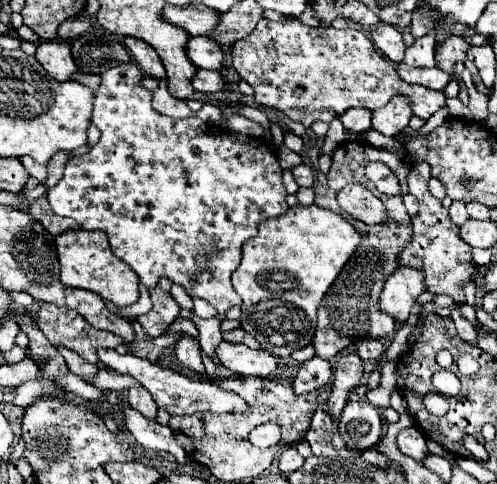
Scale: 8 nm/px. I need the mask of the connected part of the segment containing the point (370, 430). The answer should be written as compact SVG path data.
M351 400L339 418L339 432L349 450L367 450L381 440L381 416L367 400Z

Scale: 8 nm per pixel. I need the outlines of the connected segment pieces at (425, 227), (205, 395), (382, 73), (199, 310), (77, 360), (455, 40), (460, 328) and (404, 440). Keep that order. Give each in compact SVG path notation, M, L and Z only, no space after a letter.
M413 162L413 168L407 176L409 192L419 202L419 214L411 218L413 222L413 240L409 242L409 248L405 248L399 256L399 266L413 266L421 268L425 272L425 284L427 290L433 294L447 294L457 304L465 304L463 286L467 282L477 280L477 264L473 262L471 248L459 238L459 228L451 222L447 208L441 206L441 202L431 196L427 190L427 182L431 178L429 164L425 162Z
M101 348L101 352L97 352L99 360L119 372L119 374L127 374L127 376L133 376L141 386L145 386L153 400L157 402L159 408L163 408L165 412L169 414L195 414L195 412L245 412L249 406L233 392L227 392L223 388L219 388L217 384L213 382L207 382L207 380L199 380L199 378L189 378L189 376L183 376L171 368L161 368L157 364L151 364L149 360L145 358L137 358L133 354L117 354L115 350L105 350Z
M263 18L247 38L231 46L231 62L239 76L255 88L253 98L259 104L281 110L305 128L315 120L331 122L355 106L381 108L393 96L409 98L413 114L421 120L429 120L445 106L445 94L425 86L409 84L409 88L398 92L401 79L395 64L377 52L373 42L355 28L311 28L299 20L271 22Z
M191 296L193 301L194 312L202 318L211 318L217 315L217 311L210 303L197 296Z
M59 348L59 352L63 354L63 358L65 358L65 362L67 362L68 368L71 368L71 372L73 374L77 374L77 376L83 376L83 378L87 378L87 374L93 374L95 370L97 370L97 366L95 364L89 364L89 362L85 362L76 352L71 352L71 350L67 350L67 348Z
M449 36L445 38L437 50L435 50L435 62L437 68L441 68L447 74L453 74L453 64L455 62L465 62L467 60L467 50L469 50L469 42L465 38L459 36Z
M461 306L451 308L451 318L453 318L453 322L455 322L457 334L459 334L459 338L461 338L463 342L467 342L467 344L471 344L471 346L477 346L477 332L475 332L473 324L471 324L467 318L461 316L461 310L459 310L459 308L461 308Z
M415 426L399 430L399 434L397 434L397 446L399 446L399 450L405 456L409 456L409 458L413 458L417 462L423 462L425 456L429 454L421 430L417 430Z

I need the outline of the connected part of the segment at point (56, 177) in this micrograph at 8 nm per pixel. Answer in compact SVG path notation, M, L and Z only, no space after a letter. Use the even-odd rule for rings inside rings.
M57 152L57 154L47 162L47 174L49 174L47 180L45 180L45 188L47 188L47 190L53 188L53 186L61 180L63 168L65 168L67 160L69 160L69 154L67 154L67 152Z

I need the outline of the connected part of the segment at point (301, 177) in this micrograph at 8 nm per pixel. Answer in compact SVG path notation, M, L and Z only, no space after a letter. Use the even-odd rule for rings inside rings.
M299 164L291 172L293 172L293 178L299 186L313 186L315 184L315 170L313 168L309 168L305 164Z

